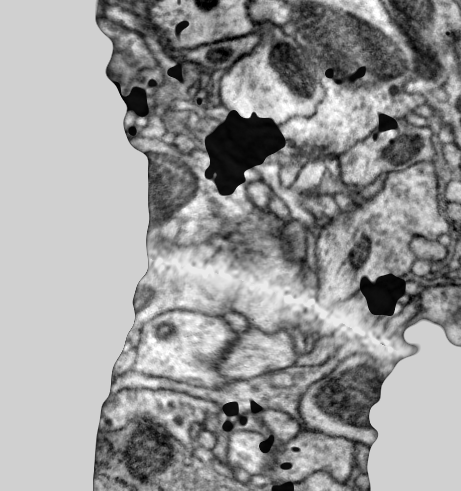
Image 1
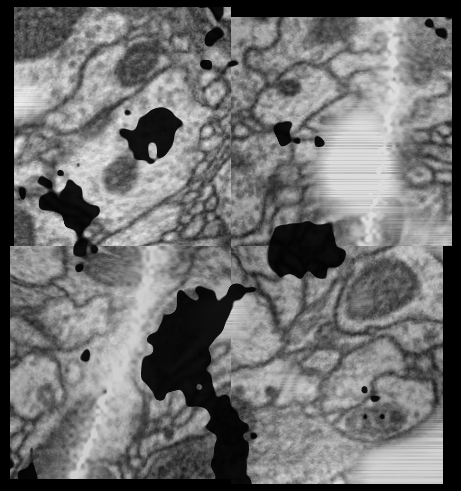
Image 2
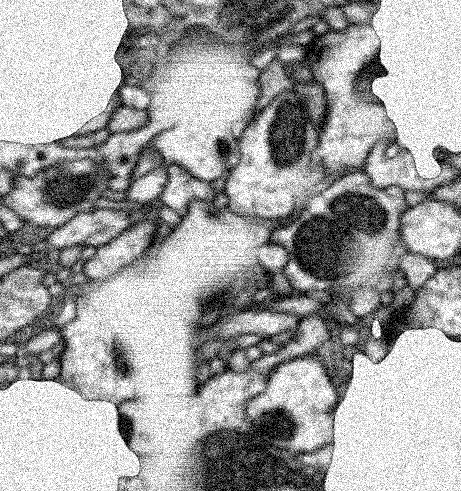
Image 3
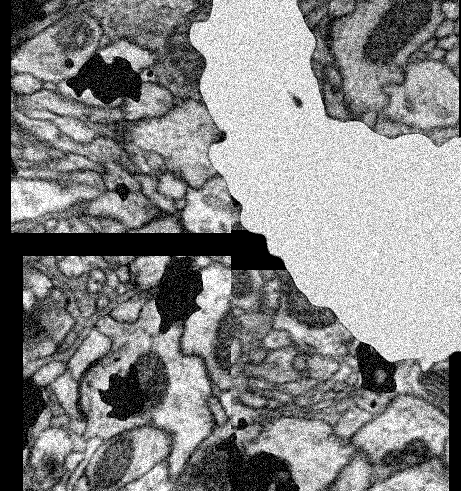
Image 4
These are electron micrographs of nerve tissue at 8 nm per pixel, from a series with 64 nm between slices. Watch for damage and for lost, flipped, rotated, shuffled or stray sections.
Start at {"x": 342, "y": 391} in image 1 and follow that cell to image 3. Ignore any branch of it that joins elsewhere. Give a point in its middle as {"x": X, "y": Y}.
{"x": 60, "y": 193}

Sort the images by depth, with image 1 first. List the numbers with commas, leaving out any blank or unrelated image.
1, 2, 3, 4

